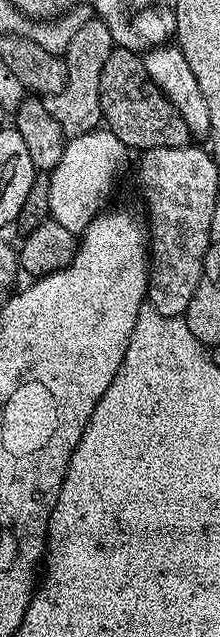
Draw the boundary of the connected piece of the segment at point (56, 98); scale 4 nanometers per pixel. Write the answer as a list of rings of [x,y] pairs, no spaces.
[[[98,17],[88,19],[70,39],[68,50],[62,56],[68,70],[66,85],[62,93],[44,99],[46,111],[54,121],[58,121],[58,125],[62,125],[62,133],[68,139],[82,137],[82,133],[97,130],[103,122],[100,95],[102,68],[114,47],[110,29],[107,29],[105,23]]]

